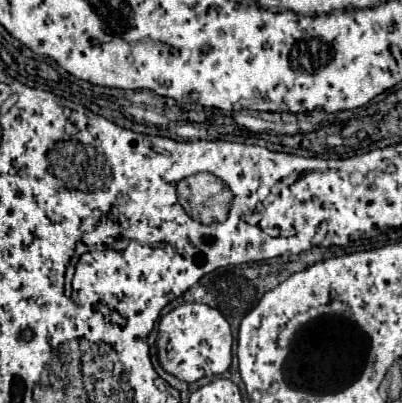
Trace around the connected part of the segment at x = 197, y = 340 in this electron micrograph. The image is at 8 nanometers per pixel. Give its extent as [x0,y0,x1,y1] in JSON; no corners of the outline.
[159,304,233,382]

